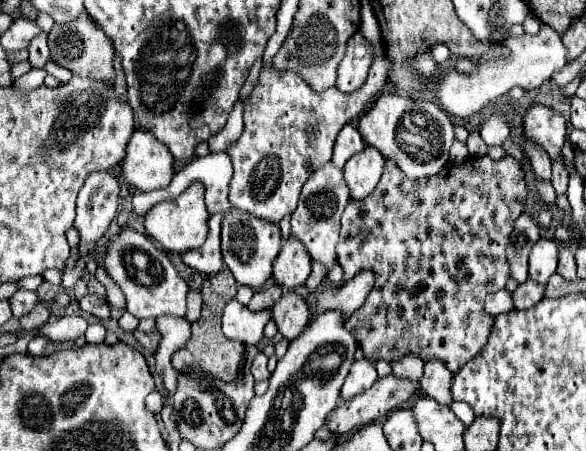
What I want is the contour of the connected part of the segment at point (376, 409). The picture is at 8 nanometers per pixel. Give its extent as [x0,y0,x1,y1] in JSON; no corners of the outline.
[326,375,418,433]

